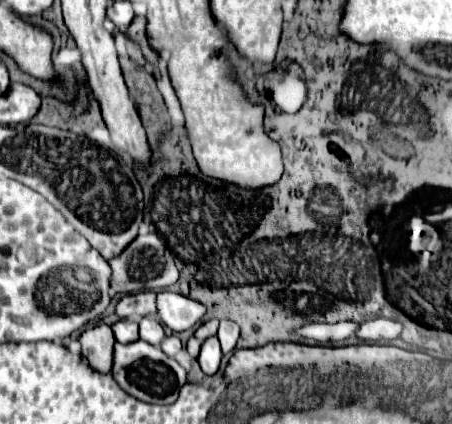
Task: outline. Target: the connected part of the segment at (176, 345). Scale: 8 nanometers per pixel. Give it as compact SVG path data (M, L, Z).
M176 335L165 337L160 346L162 351L170 357L174 357L183 349L182 343Z

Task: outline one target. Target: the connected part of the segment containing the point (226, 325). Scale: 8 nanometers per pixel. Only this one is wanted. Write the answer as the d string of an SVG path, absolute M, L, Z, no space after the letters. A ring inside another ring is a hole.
M221 320L219 324L219 332L217 332L217 338L221 342L221 350L223 354L229 354L235 344L237 344L237 338L239 338L239 326L231 320Z

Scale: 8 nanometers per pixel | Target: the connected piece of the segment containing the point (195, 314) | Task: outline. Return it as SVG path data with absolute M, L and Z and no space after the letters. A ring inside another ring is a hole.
M163 290L157 294L157 314L161 322L169 326L173 332L183 332L195 326L203 318L205 306L177 292Z

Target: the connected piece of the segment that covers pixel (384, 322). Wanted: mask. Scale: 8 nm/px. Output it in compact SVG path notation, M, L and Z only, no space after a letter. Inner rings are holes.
M369 318L363 324L359 324L355 336L361 340L373 340L373 342L393 340L401 334L401 328L403 326L399 322L389 318Z

